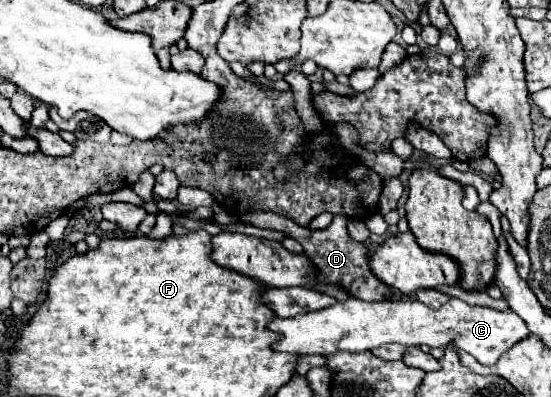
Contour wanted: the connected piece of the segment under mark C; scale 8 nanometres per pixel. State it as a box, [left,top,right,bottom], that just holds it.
[267,299,529,367]

